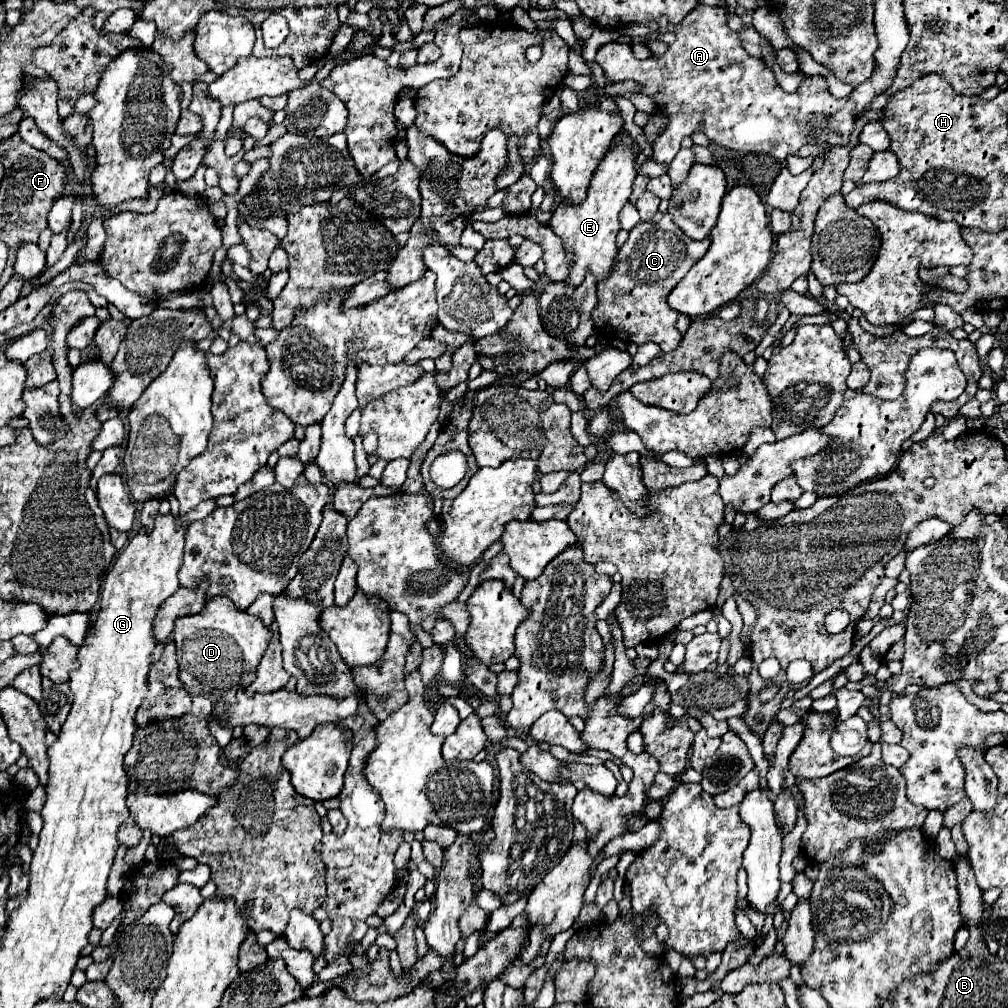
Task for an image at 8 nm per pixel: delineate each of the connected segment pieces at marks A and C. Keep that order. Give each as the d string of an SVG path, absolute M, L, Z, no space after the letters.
M699 4L695 12L689 12L683 22L677 26L677 38L669 46L669 50L661 56L653 56L647 60L637 60L631 54L631 46L625 42L609 42L599 48L595 62L603 68L605 76L611 82L635 80L643 88L641 92L651 96L659 110L669 118L667 130L659 136L653 146L653 158L659 164L669 164L681 149L681 140L693 132L707 134L709 140L719 146L739 150L739 152L757 152L769 154L779 162L785 162L787 156L827 156L827 152L835 146L847 144L851 140L851 132L855 126L855 104L851 100L837 100L829 94L827 82L823 76L808 77L793 94L787 94L775 80L771 68L759 60L749 56L741 48L739 34L727 26L725 8Z
M665 214L659 222L639 222L629 232L627 242L619 248L611 276L597 284L599 302L591 314L597 334L635 344L655 342L663 352L675 350L681 340L681 332L675 328L677 312L667 306L667 296L691 270L691 266L703 258L709 244L711 236L699 242L683 236L669 214Z

